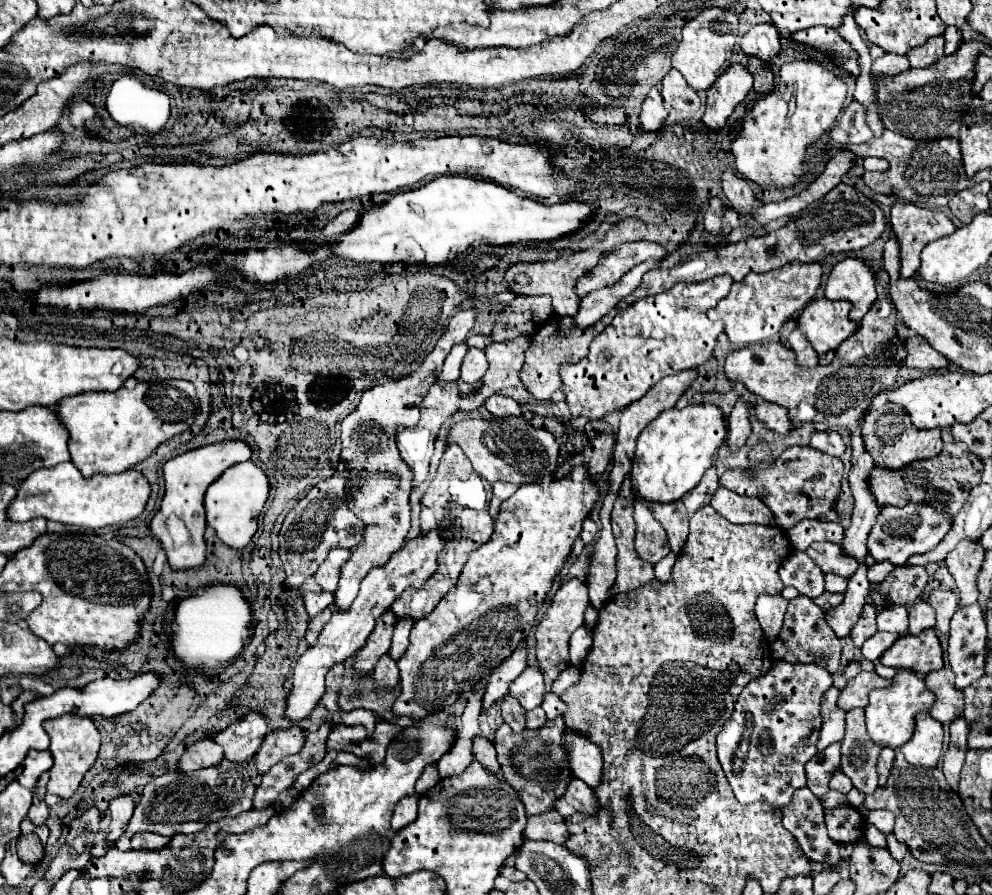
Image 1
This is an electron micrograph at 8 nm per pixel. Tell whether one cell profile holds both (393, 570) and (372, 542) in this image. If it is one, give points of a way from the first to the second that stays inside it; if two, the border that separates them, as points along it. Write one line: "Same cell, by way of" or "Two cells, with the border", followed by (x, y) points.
Two cells, with the border (351, 605), (359, 593), (361, 580), (369, 572), (372, 572), (373, 568), (387, 564), (389, 558), (395, 552), (398, 552), (405, 543)

